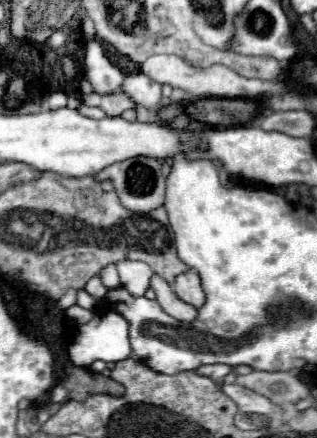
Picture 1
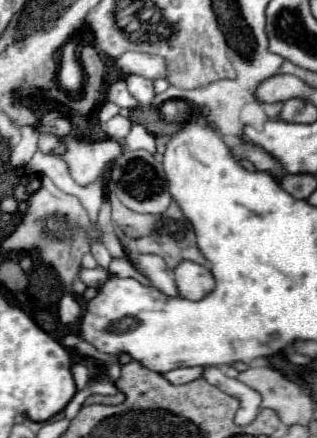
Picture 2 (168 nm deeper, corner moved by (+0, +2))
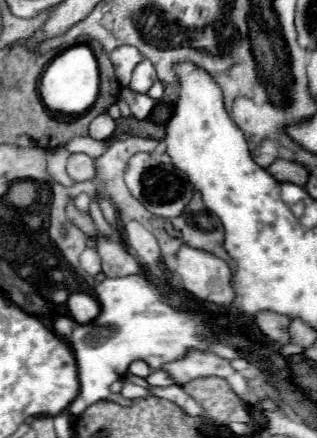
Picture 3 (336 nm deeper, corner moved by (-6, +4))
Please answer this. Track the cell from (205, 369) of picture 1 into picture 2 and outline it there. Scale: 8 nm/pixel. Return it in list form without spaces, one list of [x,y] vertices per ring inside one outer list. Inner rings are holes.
[[[188,367],[188,369],[168,371],[164,377],[166,377],[170,383],[182,385],[182,383],[190,383],[190,381],[194,381],[194,379],[202,379],[202,373],[204,373],[204,367]]]

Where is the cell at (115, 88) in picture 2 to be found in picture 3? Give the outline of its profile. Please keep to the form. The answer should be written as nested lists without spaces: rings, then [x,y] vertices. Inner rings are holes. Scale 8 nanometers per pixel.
[[[122,89],[122,99],[128,101],[130,109],[132,109],[132,115],[136,119],[148,119],[156,101],[150,99],[148,95],[140,95],[140,93],[132,93],[130,89]]]

